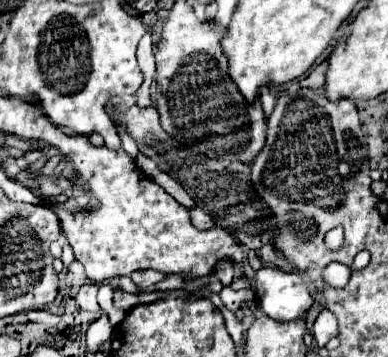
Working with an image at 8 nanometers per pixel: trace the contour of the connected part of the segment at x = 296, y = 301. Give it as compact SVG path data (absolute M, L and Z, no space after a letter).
M263 265L255 271L255 293L259 309L277 321L293 321L305 317L313 305L313 295L301 273L285 273L279 267Z

